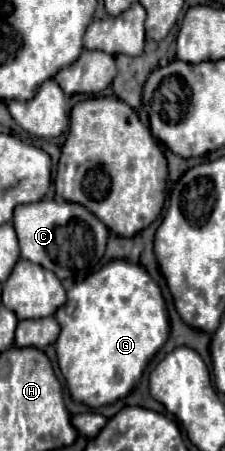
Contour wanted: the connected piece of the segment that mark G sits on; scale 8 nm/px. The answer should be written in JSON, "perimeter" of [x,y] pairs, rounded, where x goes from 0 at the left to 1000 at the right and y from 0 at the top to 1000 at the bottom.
{"perimeter":[[[493,576],[440,603],[324,634],[298,647],[298,674],[244,692],[244,705],[271,723],[244,776],[298,865],[333,891],[360,891],[396,905],[449,905],[556,882],[627,838],[662,798],[751,745],[751,710],[707,634],[671,621],[636,590],[564,576]]]}

